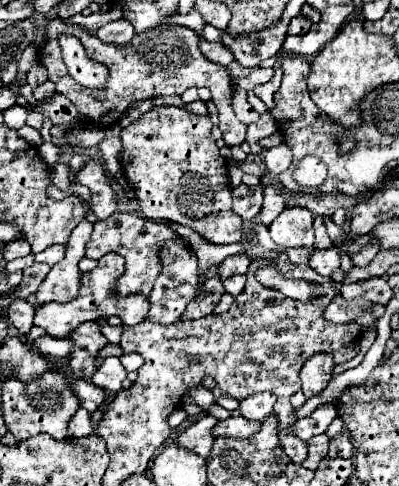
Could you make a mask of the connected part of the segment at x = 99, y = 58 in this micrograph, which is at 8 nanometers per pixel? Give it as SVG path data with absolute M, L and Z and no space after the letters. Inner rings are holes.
M56 17L56 19L50 19L50 23L48 23L48 41L40 49L40 61L48 69L48 79L56 85L56 91L62 93L64 97L68 97L76 105L80 117L90 119L102 127L108 127L108 125L120 121L120 117L126 113L126 109L136 101L152 99L158 95L182 95L188 87L208 87L212 91L212 99L218 109L218 117L220 117L218 127L224 135L226 145L228 147L240 145L246 137L246 125L236 117L236 113L232 109L232 91L234 91L232 77L228 75L226 67L208 61L200 53L198 43L200 43L200 35L196 31L182 27L182 25L164 23L164 25L156 25L156 29L136 33L128 45L108 45L108 43L102 43L96 35L90 35L88 31L84 31L82 27L70 25ZM60 35L78 37L82 41L88 57L92 57L92 61L108 65L110 77L108 77L108 85L104 89L88 89L84 85L76 85L68 77L66 65L62 61L60 45L58 45Z

